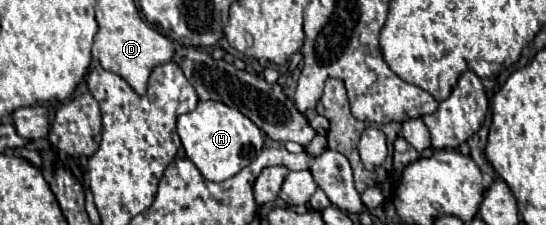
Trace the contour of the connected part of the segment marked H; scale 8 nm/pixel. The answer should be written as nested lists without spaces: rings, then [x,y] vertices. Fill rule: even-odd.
[[[199,101],[195,111],[177,119],[177,131],[187,157],[207,181],[219,183],[233,177],[263,151],[263,135],[259,127],[239,109],[231,109],[219,101]]]

